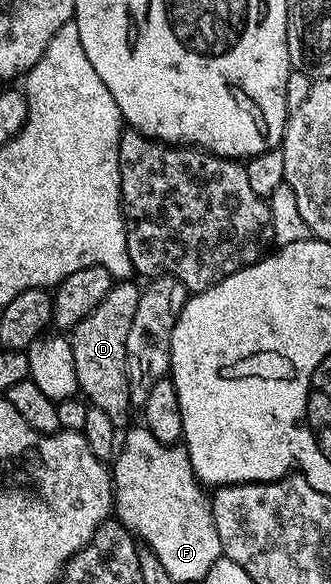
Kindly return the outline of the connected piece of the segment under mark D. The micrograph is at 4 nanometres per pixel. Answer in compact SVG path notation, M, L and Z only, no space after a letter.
M132 281L117 282L100 304L70 331L79 394L91 406L102 409L118 429L129 426L128 411L133 410L126 377L126 336L130 334L130 324L140 300L141 288L134 284Z

